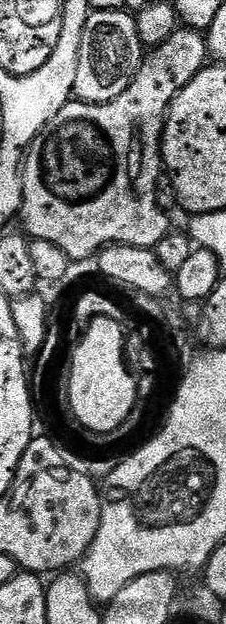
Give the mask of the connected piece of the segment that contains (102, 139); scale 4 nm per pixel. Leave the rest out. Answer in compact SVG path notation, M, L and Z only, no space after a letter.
M181 25L178 26L175 33L171 33L171 37L167 37L167 41L163 45L152 48L142 58L141 68L135 73L131 85L126 91L119 93L119 97L115 97L106 103L71 101L67 105L63 105L63 109L59 109L59 113L55 113L53 120L37 134L35 141L30 145L25 156L21 172L21 209L19 220L21 219L22 228L20 227L20 230L30 240L52 241L53 244L59 245L59 249L63 249L63 253L67 253L70 261L77 261L77 259L92 260L102 247L108 247L111 243L126 243L132 247L156 248L157 243L163 241L163 237L168 235L171 230L171 224L169 224L170 216L161 208L157 200L157 180L162 178L163 175L161 137L165 134L167 112L169 106L175 101L177 94L206 67L210 59L208 38L193 27Z

